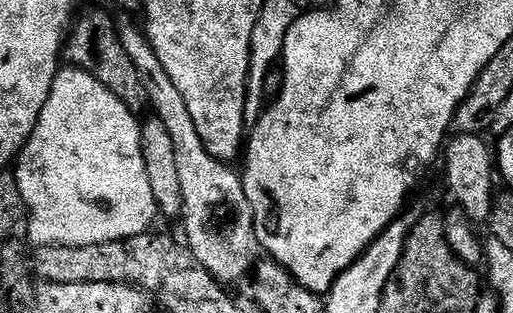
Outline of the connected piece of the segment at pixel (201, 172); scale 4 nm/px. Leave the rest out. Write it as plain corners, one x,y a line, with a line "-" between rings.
123,16
116,21
116,26
119,29
119,39
125,48
125,52
129,52
129,60
133,60
137,73
141,75
141,84
145,84
147,101
154,117
159,118
161,124
165,124
169,137
173,139
173,149
177,156
177,168
183,196
181,225
183,225
184,232
187,233
185,245
193,252
193,256
197,256
201,268
209,271
220,286
224,288
234,287
234,282
239,282
246,274
248,277
252,273
253,261
251,262
251,257
254,256
255,250
257,251
255,213
251,210
249,200
245,196
242,177
236,171
234,174
228,163
209,156
205,144
201,144
201,136
197,136
197,127
193,124
193,116
189,116
189,108
185,105
181,92
177,92
173,80
169,80
169,72
165,72
165,68
161,68
161,60
157,60
157,52
153,52
151,41
147,39
146,33
140,27
138,30
130,20
132,20
130,17

